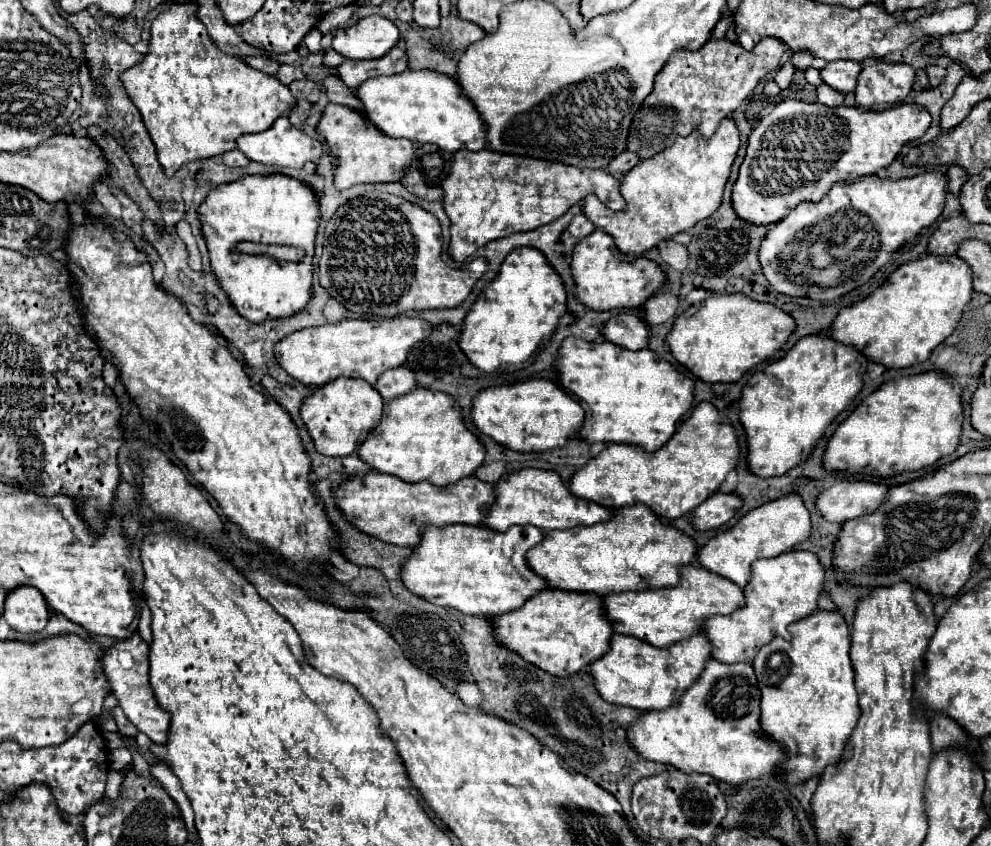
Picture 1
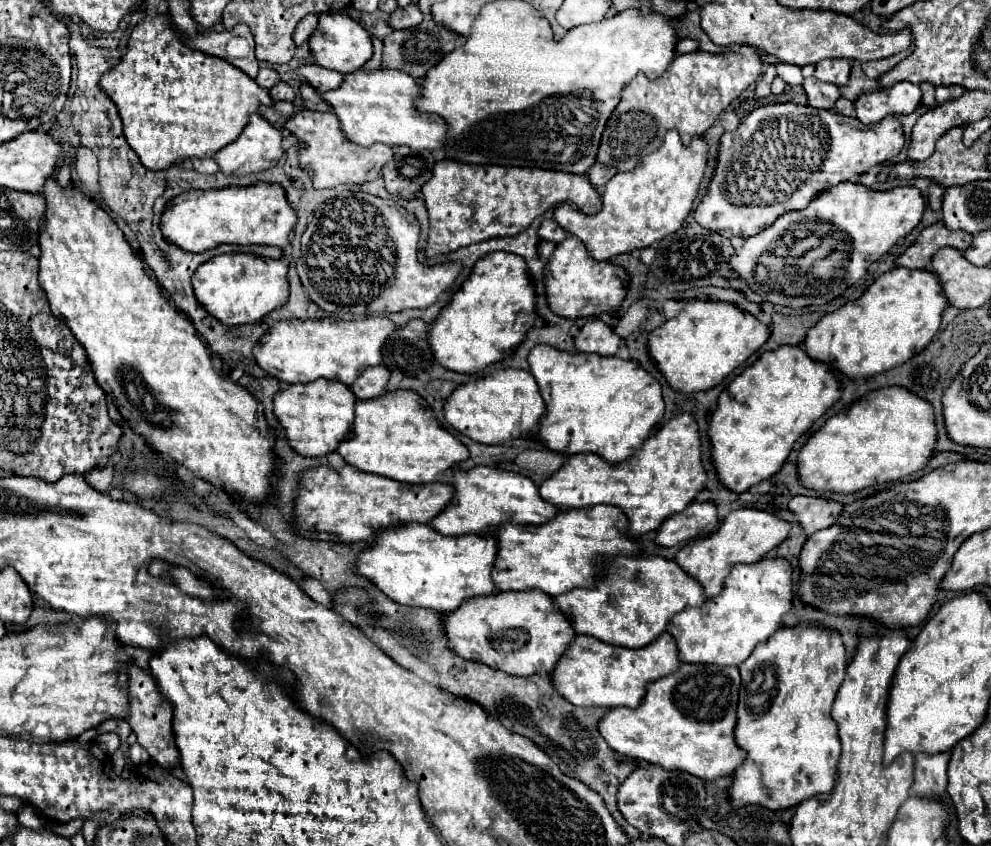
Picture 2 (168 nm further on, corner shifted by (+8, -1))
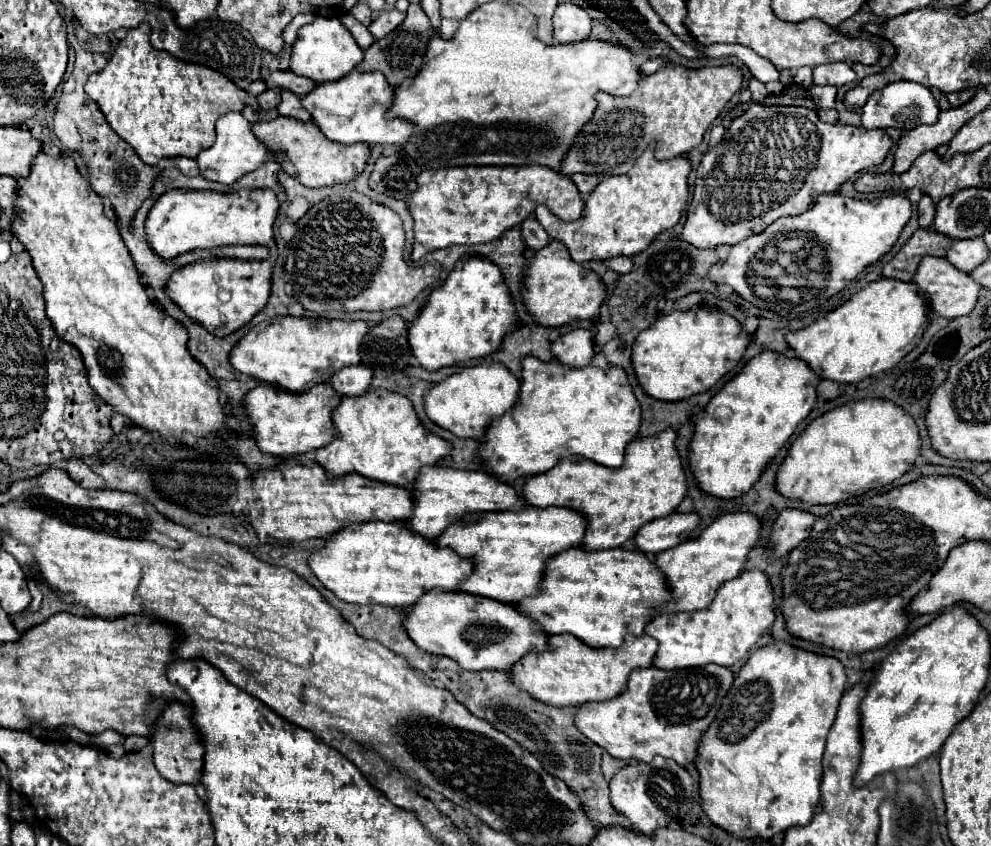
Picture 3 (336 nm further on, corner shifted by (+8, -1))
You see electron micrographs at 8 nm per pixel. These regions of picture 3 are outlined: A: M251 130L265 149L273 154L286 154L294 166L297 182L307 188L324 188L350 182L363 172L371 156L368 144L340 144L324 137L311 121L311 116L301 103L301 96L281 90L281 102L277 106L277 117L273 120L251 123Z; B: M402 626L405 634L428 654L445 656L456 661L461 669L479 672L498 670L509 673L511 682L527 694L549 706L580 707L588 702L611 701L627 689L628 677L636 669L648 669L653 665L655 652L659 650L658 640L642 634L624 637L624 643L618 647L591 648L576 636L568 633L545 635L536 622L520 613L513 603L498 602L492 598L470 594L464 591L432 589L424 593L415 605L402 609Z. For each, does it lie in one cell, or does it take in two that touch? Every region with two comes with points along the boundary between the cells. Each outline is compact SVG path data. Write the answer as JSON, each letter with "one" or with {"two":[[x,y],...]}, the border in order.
{"A":{"two":[[277,115],[284,115],[300,121],[310,121]]},"B":{"two":[[548,635],[543,649],[526,653],[509,668],[509,672]]}}

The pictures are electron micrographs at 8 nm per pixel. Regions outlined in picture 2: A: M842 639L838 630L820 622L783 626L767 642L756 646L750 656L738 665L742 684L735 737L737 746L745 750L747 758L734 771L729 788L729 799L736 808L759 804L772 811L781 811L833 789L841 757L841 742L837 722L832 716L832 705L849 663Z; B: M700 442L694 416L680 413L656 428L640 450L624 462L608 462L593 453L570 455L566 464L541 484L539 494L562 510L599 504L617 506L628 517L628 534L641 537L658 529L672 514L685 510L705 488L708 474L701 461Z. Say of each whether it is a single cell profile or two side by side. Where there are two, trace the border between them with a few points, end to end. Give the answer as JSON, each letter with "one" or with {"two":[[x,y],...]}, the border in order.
{"A":"one","B":"one"}

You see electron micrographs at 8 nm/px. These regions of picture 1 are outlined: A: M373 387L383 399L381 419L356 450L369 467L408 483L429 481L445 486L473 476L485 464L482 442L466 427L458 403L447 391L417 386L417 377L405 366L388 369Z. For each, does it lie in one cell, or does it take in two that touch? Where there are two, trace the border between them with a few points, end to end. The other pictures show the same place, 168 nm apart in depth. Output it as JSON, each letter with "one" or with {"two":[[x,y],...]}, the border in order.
{"A":{"two":[[416,385],[412,390],[383,402]]}}

